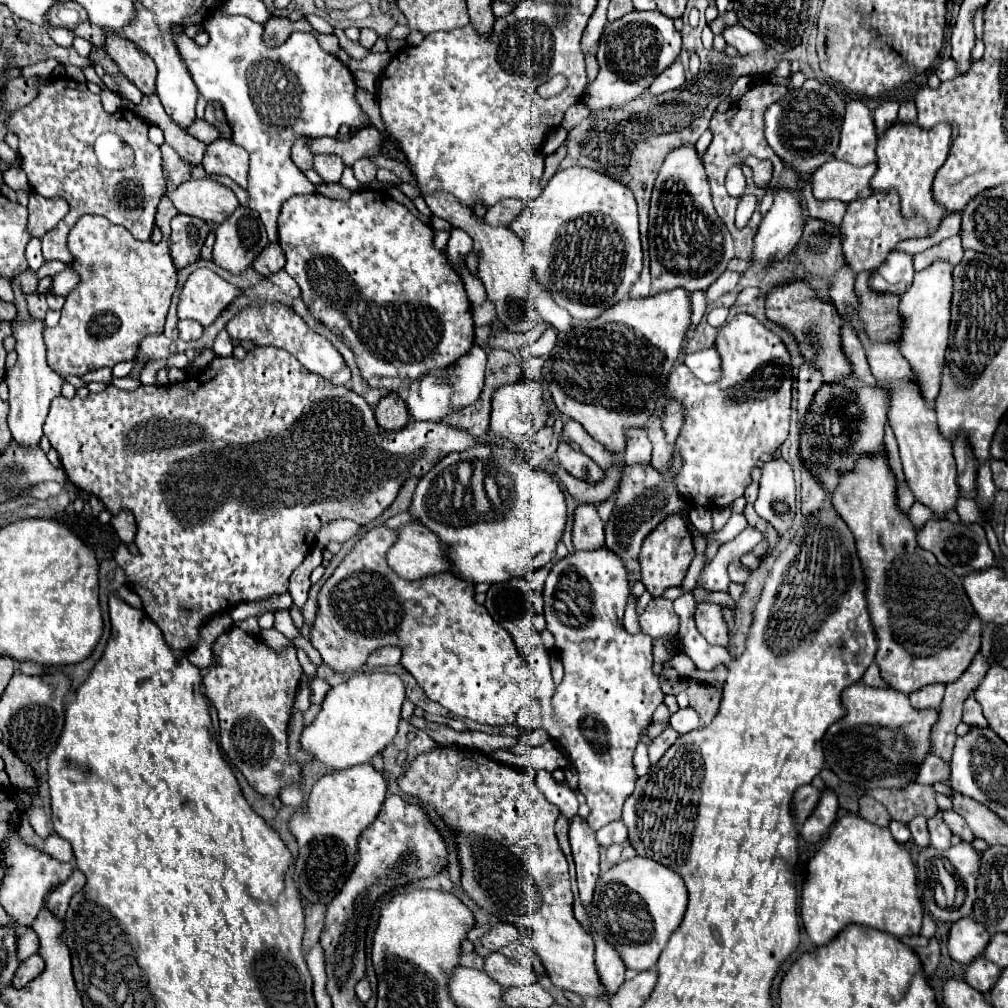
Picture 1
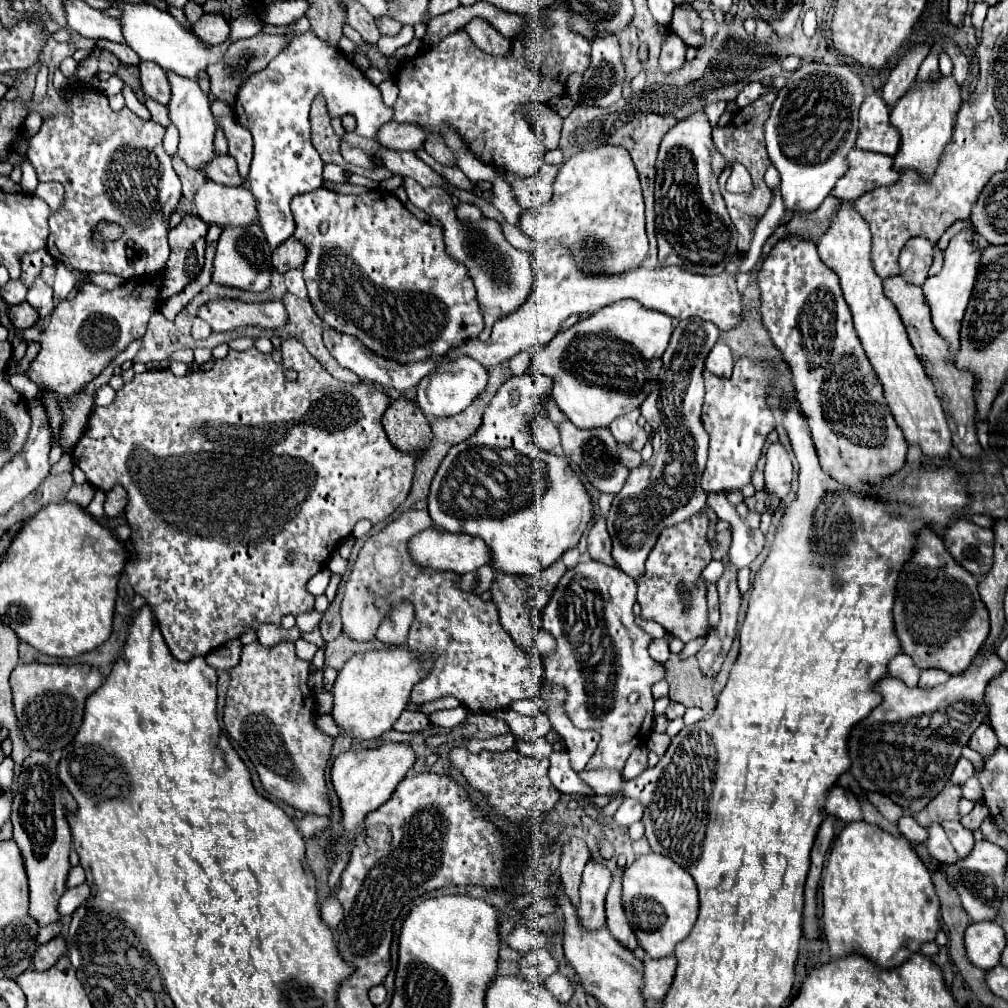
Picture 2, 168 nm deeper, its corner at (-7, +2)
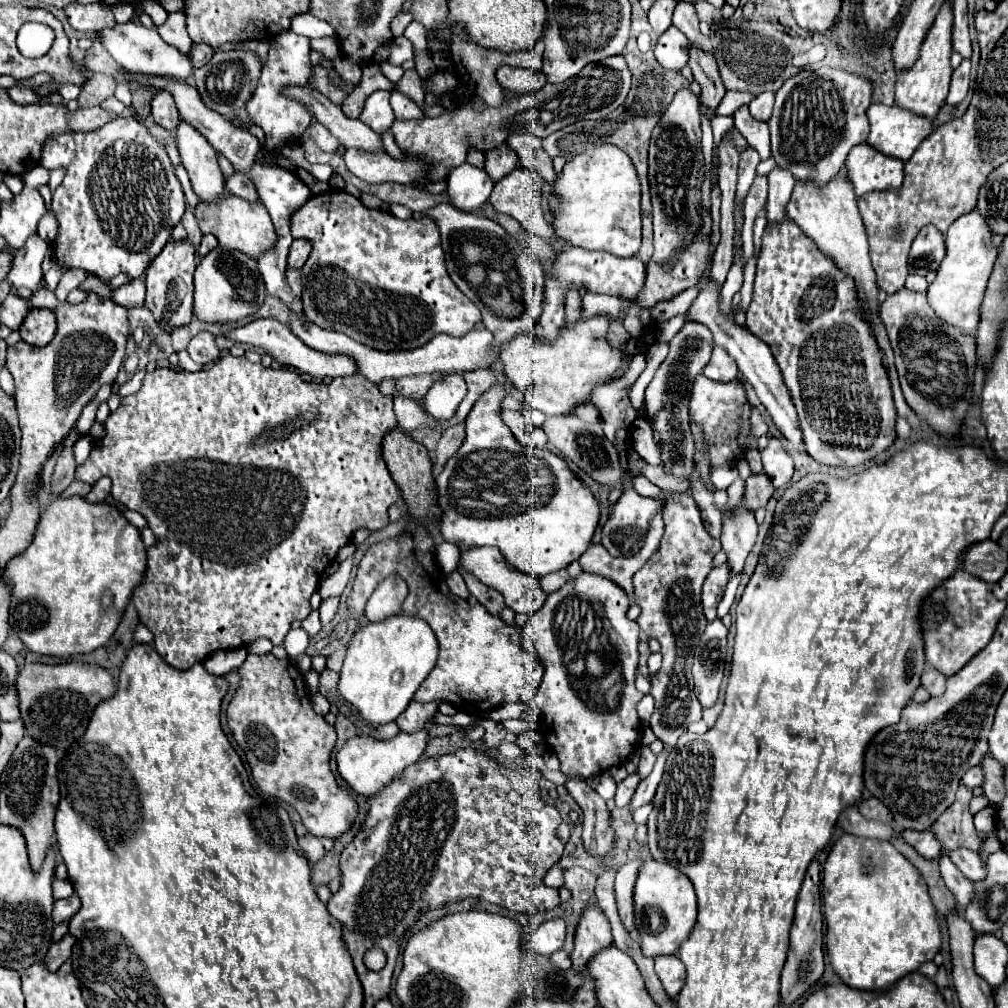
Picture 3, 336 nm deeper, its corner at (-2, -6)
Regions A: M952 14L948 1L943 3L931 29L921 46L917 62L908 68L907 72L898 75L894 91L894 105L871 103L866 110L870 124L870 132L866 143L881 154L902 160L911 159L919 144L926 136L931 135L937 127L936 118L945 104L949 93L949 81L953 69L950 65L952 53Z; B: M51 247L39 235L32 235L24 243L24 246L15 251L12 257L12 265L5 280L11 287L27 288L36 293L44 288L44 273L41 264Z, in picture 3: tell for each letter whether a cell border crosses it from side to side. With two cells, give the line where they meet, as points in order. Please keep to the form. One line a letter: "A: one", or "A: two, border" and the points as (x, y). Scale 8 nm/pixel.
A: two, border (894, 105), (907, 109), (917, 115), (927, 117), (935, 122)
B: one

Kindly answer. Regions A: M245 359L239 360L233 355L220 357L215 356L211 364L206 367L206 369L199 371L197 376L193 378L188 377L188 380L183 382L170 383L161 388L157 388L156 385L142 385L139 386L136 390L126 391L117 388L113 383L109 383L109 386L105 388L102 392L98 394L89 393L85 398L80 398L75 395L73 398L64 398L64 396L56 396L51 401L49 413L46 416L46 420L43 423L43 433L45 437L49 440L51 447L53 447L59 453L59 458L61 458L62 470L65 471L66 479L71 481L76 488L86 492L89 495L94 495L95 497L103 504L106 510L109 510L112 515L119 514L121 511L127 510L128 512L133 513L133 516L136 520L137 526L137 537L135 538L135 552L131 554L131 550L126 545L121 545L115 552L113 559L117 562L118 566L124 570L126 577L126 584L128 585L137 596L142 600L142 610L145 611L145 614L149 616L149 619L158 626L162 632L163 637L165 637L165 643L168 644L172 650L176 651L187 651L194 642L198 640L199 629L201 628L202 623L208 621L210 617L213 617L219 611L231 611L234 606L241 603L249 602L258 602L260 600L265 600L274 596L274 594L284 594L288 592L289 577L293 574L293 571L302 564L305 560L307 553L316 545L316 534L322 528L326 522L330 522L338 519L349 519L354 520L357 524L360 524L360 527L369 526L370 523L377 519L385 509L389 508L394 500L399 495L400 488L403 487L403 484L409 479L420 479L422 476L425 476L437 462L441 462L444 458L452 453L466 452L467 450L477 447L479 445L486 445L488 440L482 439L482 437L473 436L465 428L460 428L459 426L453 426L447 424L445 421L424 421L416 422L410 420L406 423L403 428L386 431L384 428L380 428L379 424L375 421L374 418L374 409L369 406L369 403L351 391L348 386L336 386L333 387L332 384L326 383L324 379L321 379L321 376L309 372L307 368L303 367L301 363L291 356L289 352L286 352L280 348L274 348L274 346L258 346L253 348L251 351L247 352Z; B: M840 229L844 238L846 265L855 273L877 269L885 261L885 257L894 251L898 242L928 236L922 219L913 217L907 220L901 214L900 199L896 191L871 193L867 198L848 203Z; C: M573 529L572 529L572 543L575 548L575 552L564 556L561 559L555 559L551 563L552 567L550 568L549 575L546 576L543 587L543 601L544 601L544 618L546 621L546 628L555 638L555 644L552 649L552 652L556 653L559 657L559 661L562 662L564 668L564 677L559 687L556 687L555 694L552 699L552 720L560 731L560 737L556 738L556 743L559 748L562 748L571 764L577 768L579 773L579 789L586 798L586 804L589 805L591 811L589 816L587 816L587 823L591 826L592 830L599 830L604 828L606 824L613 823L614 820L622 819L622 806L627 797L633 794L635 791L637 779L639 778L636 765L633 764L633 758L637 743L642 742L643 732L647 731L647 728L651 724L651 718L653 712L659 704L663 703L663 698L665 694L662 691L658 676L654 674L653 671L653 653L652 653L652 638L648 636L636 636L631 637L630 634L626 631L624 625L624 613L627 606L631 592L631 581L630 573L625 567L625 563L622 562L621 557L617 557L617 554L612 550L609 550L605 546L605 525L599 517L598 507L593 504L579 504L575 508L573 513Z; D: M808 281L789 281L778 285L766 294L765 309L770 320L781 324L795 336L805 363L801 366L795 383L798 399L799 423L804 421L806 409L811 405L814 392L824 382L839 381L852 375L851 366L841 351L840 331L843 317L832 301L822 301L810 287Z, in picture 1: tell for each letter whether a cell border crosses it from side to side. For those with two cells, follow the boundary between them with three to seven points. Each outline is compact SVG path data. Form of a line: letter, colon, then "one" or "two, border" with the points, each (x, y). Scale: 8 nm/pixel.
A: one
B: one
C: two, border (604, 545), (592, 549), (576, 550)
D: two, border (805, 363), (811, 362), (822, 373), (823, 382)

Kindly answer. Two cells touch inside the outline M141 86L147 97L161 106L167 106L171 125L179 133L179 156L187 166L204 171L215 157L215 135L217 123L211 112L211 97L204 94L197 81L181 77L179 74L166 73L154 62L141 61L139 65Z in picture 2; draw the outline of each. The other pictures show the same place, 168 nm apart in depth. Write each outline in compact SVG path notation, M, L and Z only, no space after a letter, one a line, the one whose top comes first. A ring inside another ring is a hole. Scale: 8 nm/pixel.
M141 61L139 65L141 86L147 97L161 106L168 106L171 99L171 86L165 70L154 62Z
M167 73L167 76L171 86L171 99L167 108L171 125L174 125L179 133L179 156L188 167L204 171L208 164L213 162L216 154L214 142L217 123L210 109L211 97L204 94L197 81L189 80L175 73Z

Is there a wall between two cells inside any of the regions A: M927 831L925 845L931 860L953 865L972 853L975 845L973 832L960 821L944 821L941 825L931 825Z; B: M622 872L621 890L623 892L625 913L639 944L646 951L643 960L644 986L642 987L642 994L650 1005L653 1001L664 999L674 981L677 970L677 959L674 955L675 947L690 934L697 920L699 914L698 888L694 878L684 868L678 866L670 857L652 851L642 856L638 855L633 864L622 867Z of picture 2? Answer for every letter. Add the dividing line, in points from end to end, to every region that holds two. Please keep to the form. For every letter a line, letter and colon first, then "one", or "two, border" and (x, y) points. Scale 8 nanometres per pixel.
A: two, border (942, 824), (941, 828), (947, 835), (959, 858)
B: two, border (673, 954), (656, 958), (646, 955)

